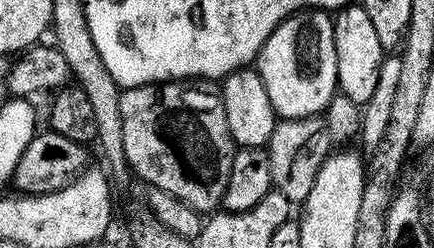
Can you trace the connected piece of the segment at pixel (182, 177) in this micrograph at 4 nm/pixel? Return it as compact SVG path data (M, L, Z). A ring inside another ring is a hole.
M164 81L120 90L121 137L125 137L128 168L151 183L147 185L185 201L185 205L197 212L211 213L222 204L237 144L229 133L229 121L225 121L222 98L218 94L210 95L199 87L202 86L188 85L183 81Z

